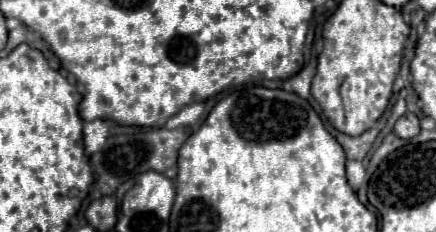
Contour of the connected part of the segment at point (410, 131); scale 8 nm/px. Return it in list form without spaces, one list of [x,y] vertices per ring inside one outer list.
[[[406,112],[406,114],[396,122],[394,132],[396,132],[396,136],[400,136],[400,138],[404,138],[404,140],[418,136],[418,134],[420,134],[420,120],[418,120],[418,116],[412,114],[412,112]]]

